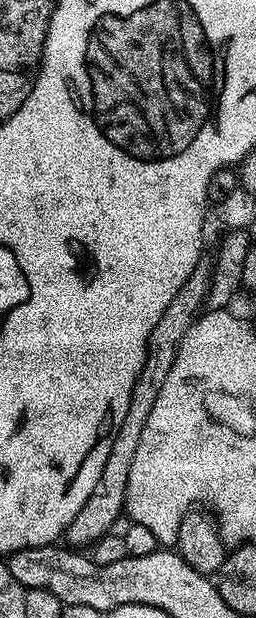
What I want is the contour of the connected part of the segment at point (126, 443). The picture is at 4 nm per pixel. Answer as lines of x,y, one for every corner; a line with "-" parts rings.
198,263
196,270
188,274
188,282
184,282
184,286
176,290
176,298
172,298
168,310
164,310
164,315
160,317
160,322
152,326
152,334
148,334
146,361
136,378
136,386
132,386
128,414
124,414
124,422
114,435
108,462
104,462
104,470
100,470
100,479
96,481
92,494
88,494
88,502
80,506
80,514
76,514
76,518
72,518
72,522
66,528
64,540
67,545
82,550
85,549
85,544
93,546
98,540
115,531
114,523
117,522
118,515
123,515
126,506
128,474
132,470
132,458
136,458
136,449
140,447
140,434
144,434
144,422
148,422
148,417
152,414
152,406
160,394
160,386
164,386
168,374
172,374
172,362
176,362
176,350
180,350
180,342
188,334
188,330
194,325
194,321
198,319
207,303
211,275
212,268
209,263

